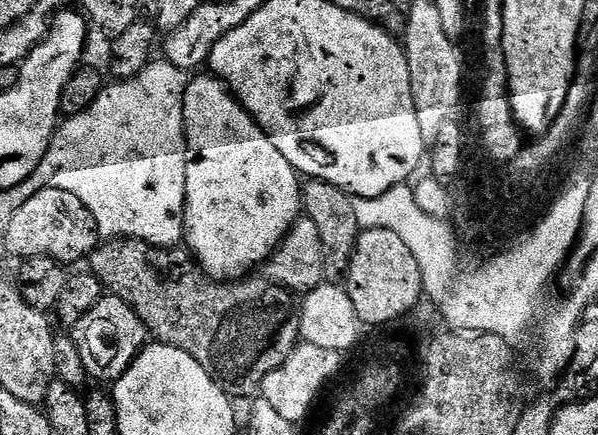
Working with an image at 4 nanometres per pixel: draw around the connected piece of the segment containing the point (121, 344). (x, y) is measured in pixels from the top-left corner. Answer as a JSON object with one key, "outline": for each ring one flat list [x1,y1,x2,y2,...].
{"outline":[[105,295,97,305,90,308,81,319,71,336,82,357,86,370,94,377,102,377,108,383,116,383,137,357,150,344,151,334,144,320,139,317,133,306,118,295]]}

